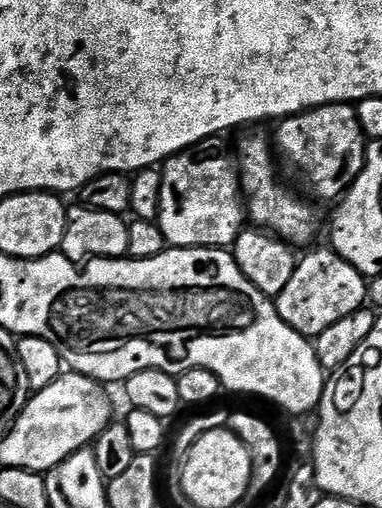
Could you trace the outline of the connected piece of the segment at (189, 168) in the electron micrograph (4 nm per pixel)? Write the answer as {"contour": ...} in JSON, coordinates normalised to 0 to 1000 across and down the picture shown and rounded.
{"contour":[[[584,272],[529,276],[448,307],[424,325],[421,406],[411,439],[445,486],[602,490],[636,455],[641,388],[626,325],[589,278]]]}

